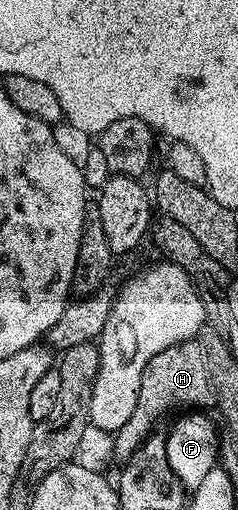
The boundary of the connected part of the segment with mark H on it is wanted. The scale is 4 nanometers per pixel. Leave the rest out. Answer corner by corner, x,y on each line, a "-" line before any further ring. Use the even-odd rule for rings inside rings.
196,339
184,340
175,346
167,346
167,350
159,350
151,362
143,370
143,378
139,382
139,399
135,402
135,410
131,418
115,433
113,439
114,461
127,462
137,455
141,444
158,427
157,423
168,412
179,410
209,410
214,407
213,388
209,385
207,362
203,358
203,350

